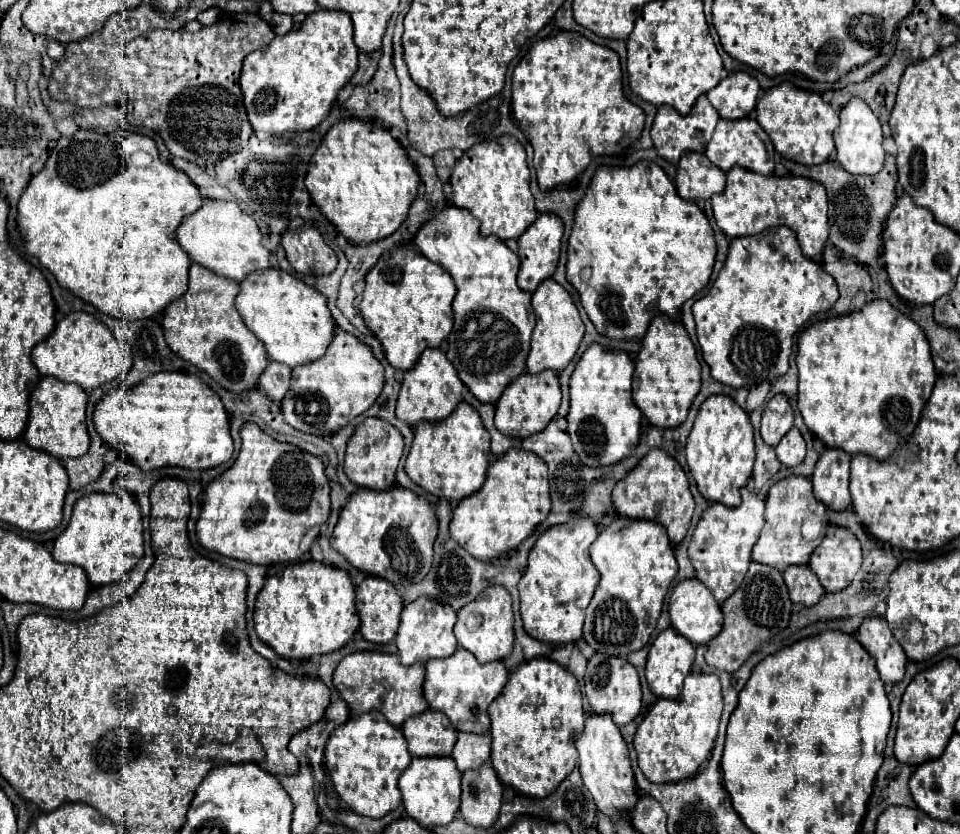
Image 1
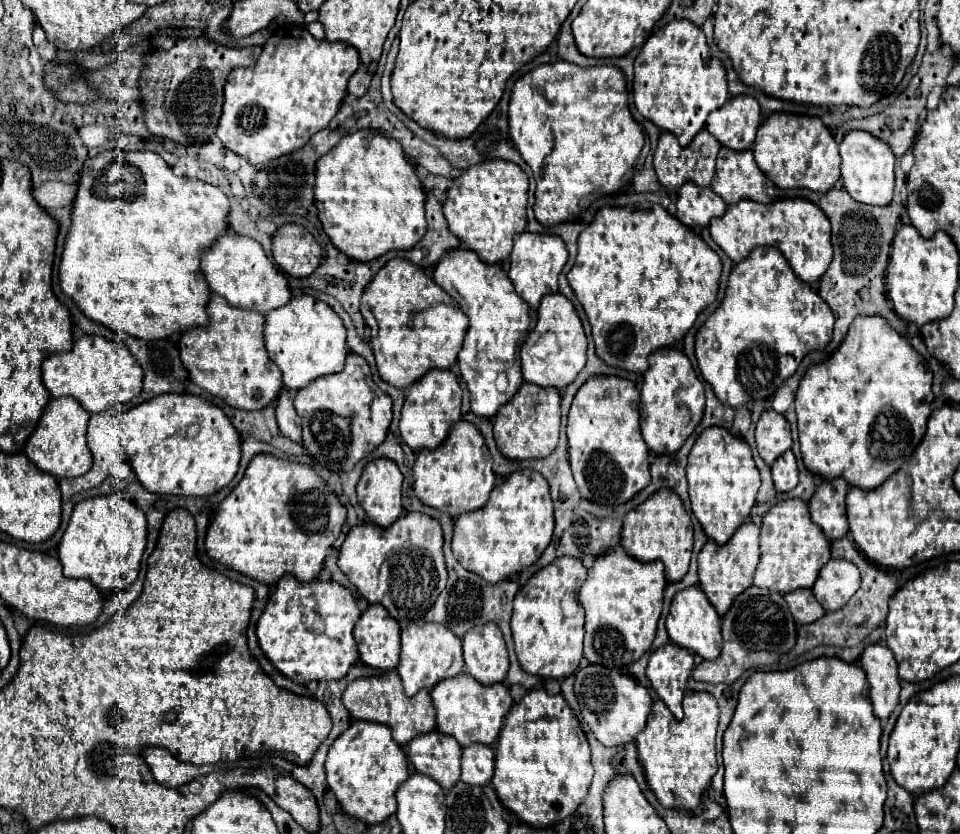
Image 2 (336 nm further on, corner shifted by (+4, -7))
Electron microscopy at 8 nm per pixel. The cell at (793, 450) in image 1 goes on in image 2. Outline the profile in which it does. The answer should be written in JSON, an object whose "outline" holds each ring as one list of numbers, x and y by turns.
{"outline":[[793,451,783,453,783,457,771,465,771,473,777,491,791,491,797,485,797,463]]}

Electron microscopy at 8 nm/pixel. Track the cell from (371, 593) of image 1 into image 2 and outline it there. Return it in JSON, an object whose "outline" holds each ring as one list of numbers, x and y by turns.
{"outline":[[369,605,353,629,359,657,365,665,393,669,399,663,399,623,383,609]]}

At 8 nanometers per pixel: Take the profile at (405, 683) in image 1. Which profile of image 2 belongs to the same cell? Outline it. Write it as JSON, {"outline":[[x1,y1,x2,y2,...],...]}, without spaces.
{"outline":[[397,673,355,679,353,683,347,685,341,699,343,699,343,705,347,707,347,711,355,719,389,725,391,731,393,731,393,739,399,745,409,743,413,737,417,737,417,733,427,733,427,731,435,729,435,725,437,725,435,723,435,709,433,709,429,691,421,689,419,693,415,693,415,697,407,697,403,693,403,685,399,681]]}

